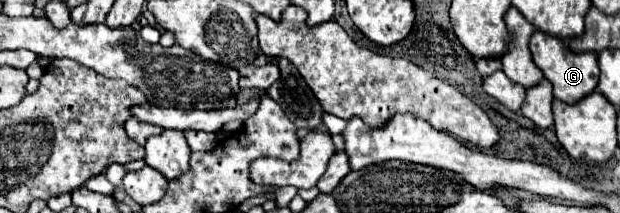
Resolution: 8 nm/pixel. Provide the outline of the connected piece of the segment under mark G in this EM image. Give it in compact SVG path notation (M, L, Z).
M535 32L531 36L531 54L533 54L533 62L537 64L537 68L545 74L545 78L553 84L553 96L561 102L567 104L577 104L581 98L589 96L595 86L597 86L597 78L599 78L599 66L597 66L597 54L573 54L563 40L553 38L549 34L541 34Z

